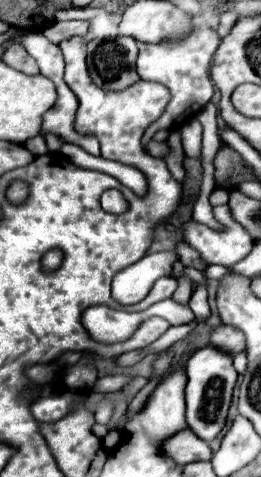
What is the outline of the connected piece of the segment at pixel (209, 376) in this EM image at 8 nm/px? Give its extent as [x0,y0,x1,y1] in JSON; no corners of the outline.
[186,346,238,442]

